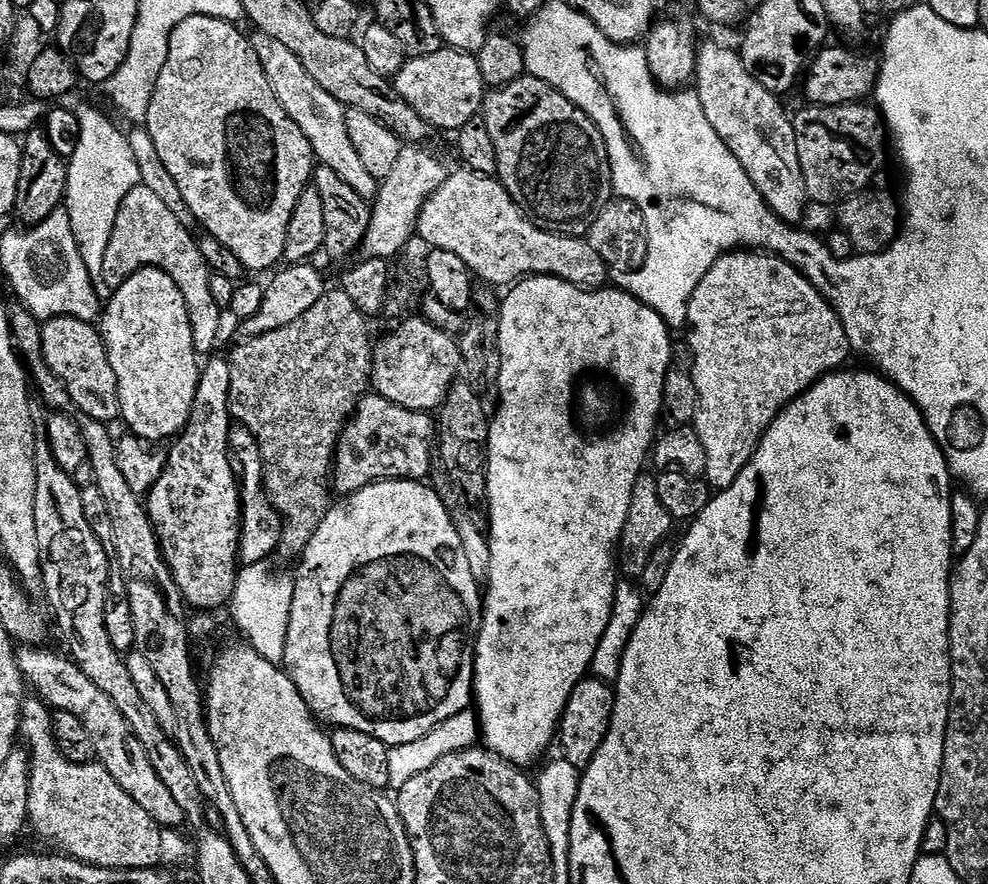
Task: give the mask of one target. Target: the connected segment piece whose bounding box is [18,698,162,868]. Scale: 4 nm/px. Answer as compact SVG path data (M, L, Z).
M28 698L24 707L20 709L19 739L24 740L32 747L30 749L31 768L29 776L29 808L27 823L44 840L53 844L53 849L59 850L63 855L81 860L83 864L93 864L103 868L154 868L161 863L160 851L162 850L162 831L160 825L155 824L110 778L106 769L92 764L78 764L70 762L56 748L56 739L52 737L52 712L47 704L39 698Z

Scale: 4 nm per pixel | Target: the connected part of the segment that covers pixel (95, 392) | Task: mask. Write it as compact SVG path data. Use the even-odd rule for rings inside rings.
M54 317L43 321L44 358L48 368L66 386L73 405L84 411L90 420L99 420L111 425L112 420L119 421L120 399L118 398L118 378L114 378L114 366L110 366L104 338L95 323L80 321L74 317Z

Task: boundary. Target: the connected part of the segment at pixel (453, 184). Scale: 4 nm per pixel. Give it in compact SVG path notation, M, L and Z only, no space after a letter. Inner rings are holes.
M459 170L460 172L453 171L449 175L447 182L442 186L438 186L438 190L432 195L426 202L426 206L422 210L419 222L417 224L417 235L419 239L423 239L428 245L427 247L438 248L442 250L447 250L452 254L457 254L458 258L464 262L469 269L471 269L473 275L483 283L492 285L496 288L508 288L516 283L520 283L521 280L527 279L529 276L552 276L558 277L562 281L570 282L572 285L578 285L580 288L601 288L607 285L608 274L610 274L610 268L602 258L600 254L594 250L594 247L590 245L585 237L579 236L568 236L568 235L558 235L556 232L548 232L542 230L538 227L532 220L528 218L528 215L520 209L519 206L514 202L512 197L504 185L500 183L499 179L493 178L491 176L483 176L477 172L470 172L467 170Z

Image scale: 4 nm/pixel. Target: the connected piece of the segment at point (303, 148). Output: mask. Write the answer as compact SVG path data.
M209 16L186 18L186 22L175 25L170 34L170 54L166 54L166 66L162 66L162 74L158 74L158 86L154 86L154 98L150 98L150 110L146 127L150 138L154 138L154 146L158 155L170 170L174 182L178 182L178 190L182 190L182 198L186 198L186 206L197 219L199 227L209 236L213 236L241 263L249 273L264 272L267 268L275 269L284 260L286 229L290 227L290 214L294 214L294 206L298 206L298 198L302 198L302 190L309 187L314 176L314 157L310 142L306 142L306 134L298 130L296 123L282 110L262 64L258 62L258 54L254 50L251 39L239 32L237 25L230 20L219 20Z

